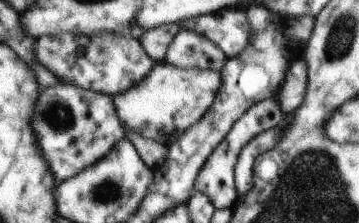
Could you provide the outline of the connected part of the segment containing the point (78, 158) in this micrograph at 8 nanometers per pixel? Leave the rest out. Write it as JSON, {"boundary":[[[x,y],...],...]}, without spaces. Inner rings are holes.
{"boundary":[[[58,83],[42,89],[41,97],[34,106],[34,130],[38,134],[38,146],[50,166],[50,172],[58,183],[80,174],[89,166],[104,158],[126,138],[120,113],[113,97],[72,84]]]}

